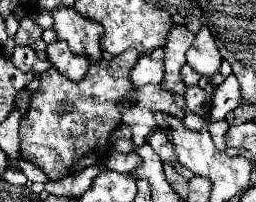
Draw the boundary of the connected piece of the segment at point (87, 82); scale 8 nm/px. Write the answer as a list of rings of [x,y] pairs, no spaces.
[[[128,49],[112,61],[102,59],[88,69],[80,83],[66,79],[54,65],[44,71],[28,115],[20,121],[20,153],[40,167],[52,181],[102,163],[110,151],[110,133],[122,123],[118,107],[124,105],[124,97],[136,89],[128,77],[138,57],[140,53]]]

